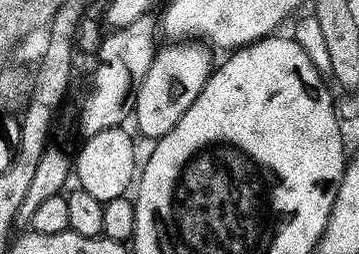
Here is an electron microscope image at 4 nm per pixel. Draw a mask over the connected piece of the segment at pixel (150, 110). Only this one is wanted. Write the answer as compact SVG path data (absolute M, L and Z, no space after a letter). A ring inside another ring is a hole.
M184 39L178 43L167 43L164 49L162 46L156 52L155 58L149 63L149 71L145 71L139 89L135 92L133 122L139 128L140 138L158 139L177 127L181 115L193 107L193 99L201 95L205 83L212 75L210 51L206 44L198 40Z

